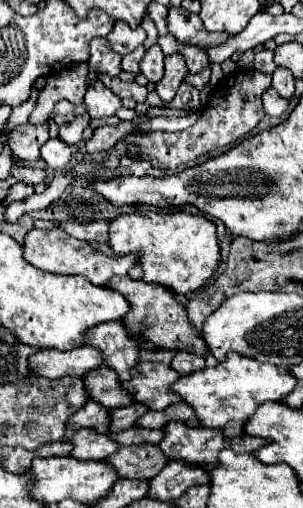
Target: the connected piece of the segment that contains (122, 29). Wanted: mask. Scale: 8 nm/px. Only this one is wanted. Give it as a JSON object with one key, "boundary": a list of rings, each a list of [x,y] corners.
{"boundary":[[[117,21],[111,35],[107,35],[107,41],[111,43],[111,49],[115,49],[119,55],[127,55],[135,51],[145,41],[145,37],[147,33],[143,27],[131,29],[125,21]]]}

